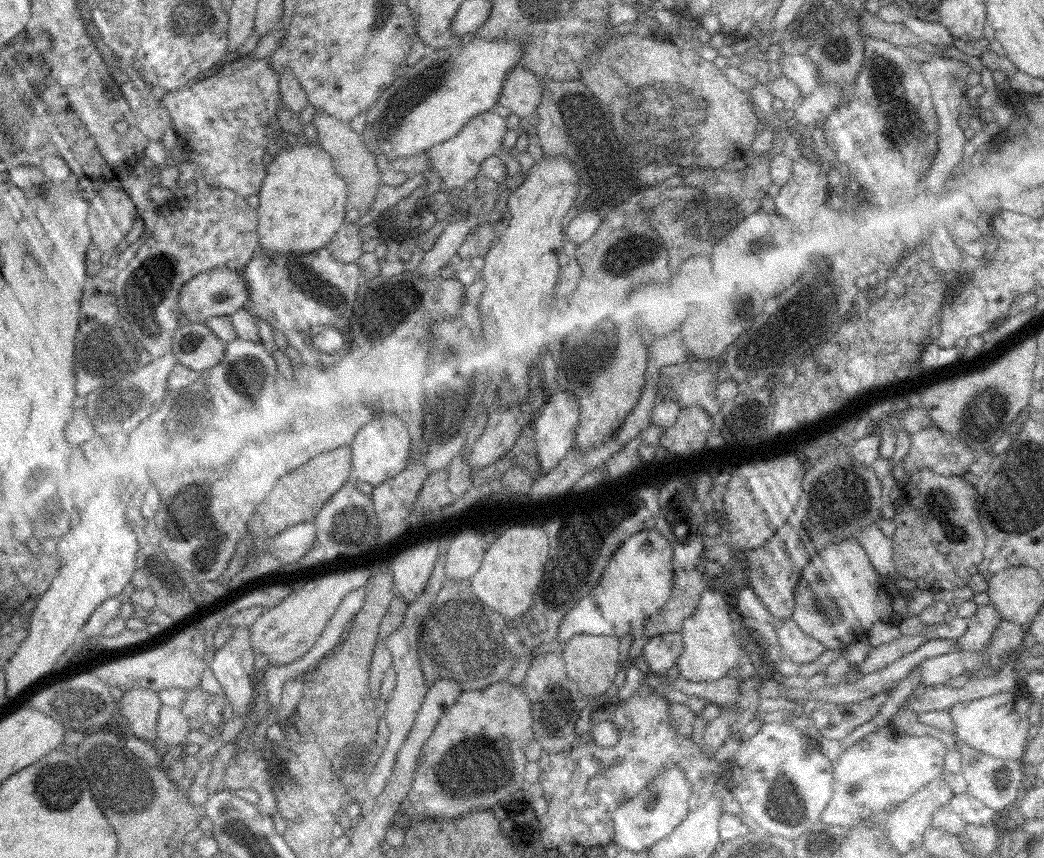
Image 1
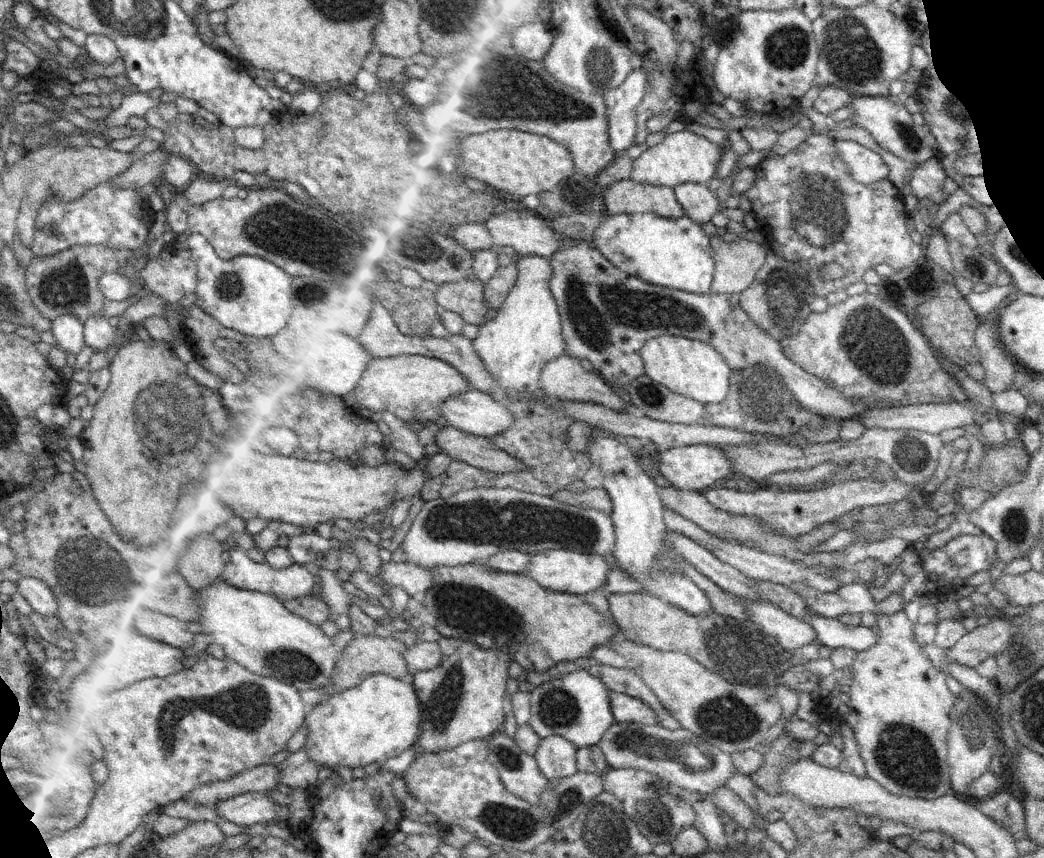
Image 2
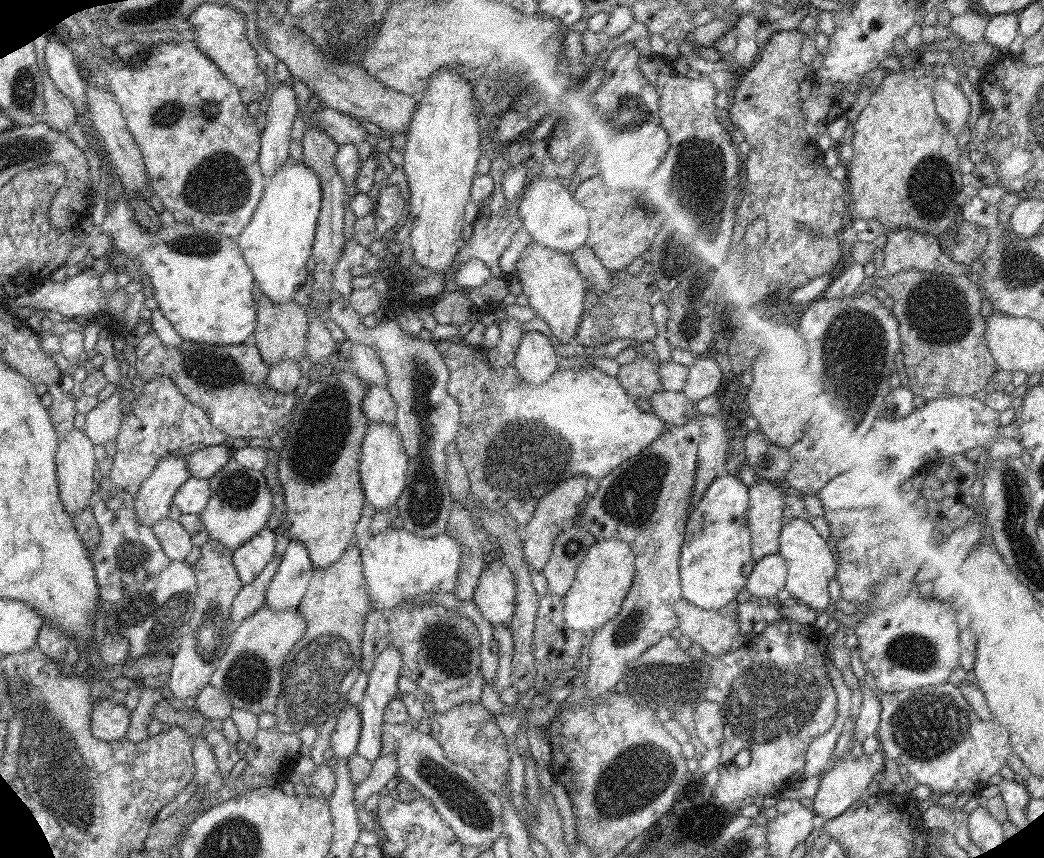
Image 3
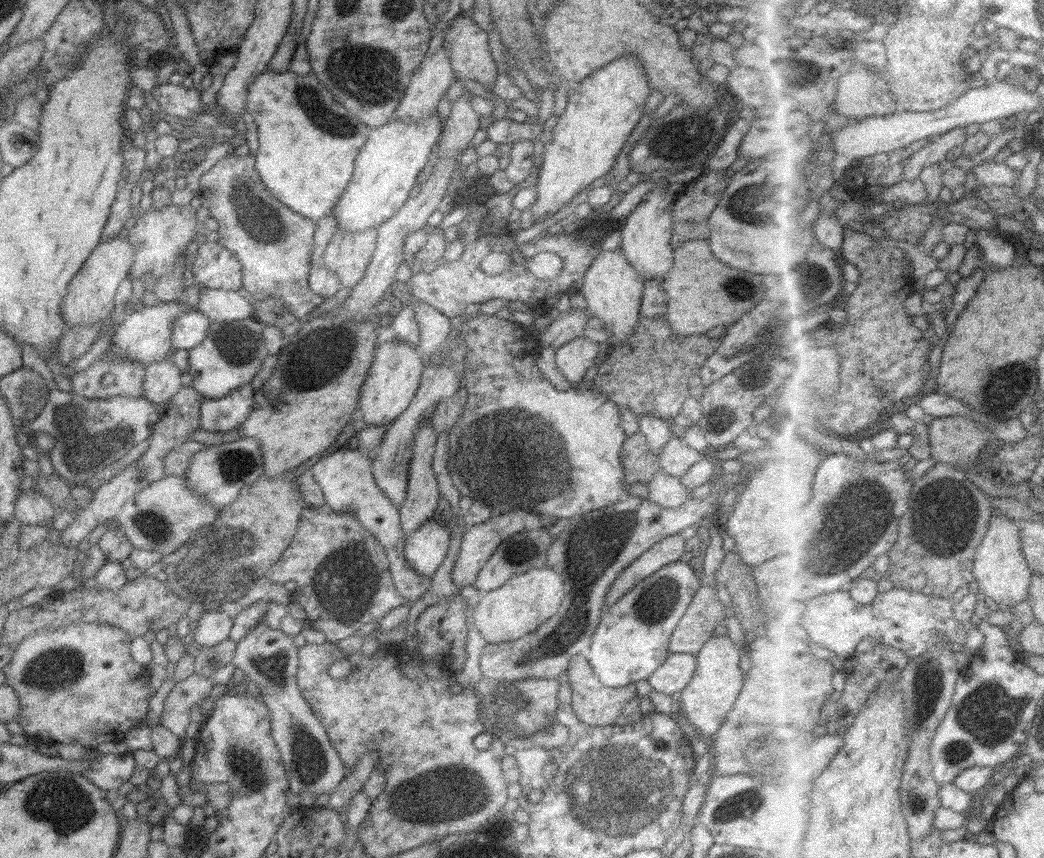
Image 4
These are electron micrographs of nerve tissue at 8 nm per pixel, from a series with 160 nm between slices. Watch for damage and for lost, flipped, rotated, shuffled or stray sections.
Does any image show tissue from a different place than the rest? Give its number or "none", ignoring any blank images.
none

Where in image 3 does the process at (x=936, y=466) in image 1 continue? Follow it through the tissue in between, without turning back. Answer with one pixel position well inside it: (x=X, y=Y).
(x=905, y=250)

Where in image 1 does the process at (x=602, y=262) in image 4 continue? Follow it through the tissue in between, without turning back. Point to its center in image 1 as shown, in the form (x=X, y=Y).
(x=603, y=363)

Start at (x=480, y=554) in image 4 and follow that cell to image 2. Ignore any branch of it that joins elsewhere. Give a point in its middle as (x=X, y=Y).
(x=564, y=378)

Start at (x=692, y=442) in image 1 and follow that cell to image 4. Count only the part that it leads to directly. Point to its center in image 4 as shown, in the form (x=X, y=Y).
(x=638, y=466)

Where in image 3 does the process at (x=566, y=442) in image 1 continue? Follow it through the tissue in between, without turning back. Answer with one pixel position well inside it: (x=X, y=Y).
(x=537, y=360)

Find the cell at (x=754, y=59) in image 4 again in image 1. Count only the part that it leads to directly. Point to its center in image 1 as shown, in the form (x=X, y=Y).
(x=795, y=67)

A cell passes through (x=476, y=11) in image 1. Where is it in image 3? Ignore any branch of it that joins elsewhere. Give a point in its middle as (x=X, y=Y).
(x=274, y=152)

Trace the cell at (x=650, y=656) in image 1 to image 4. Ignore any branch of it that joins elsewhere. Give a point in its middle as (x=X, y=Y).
(x=673, y=674)

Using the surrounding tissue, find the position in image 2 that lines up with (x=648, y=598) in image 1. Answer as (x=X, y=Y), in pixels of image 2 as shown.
(x=660, y=233)

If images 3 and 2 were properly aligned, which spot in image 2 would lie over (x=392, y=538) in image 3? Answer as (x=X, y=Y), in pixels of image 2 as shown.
(x=615, y=567)

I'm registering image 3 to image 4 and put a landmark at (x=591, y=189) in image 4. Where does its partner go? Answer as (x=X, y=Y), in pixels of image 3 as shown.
(x=471, y=182)

